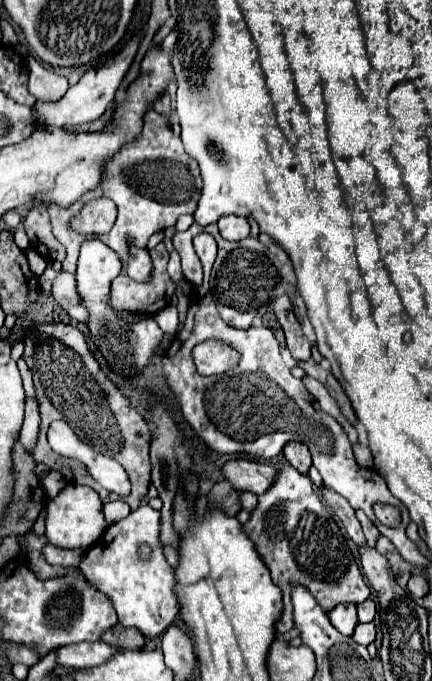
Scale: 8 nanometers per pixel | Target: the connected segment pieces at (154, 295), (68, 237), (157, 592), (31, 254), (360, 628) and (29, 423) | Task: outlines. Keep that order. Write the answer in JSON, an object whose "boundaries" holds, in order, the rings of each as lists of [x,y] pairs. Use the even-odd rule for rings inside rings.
{"boundaries":[[[[162,242],[150,250],[150,258],[154,264],[150,280],[136,282],[130,280],[126,274],[120,274],[112,280],[108,304],[114,310],[128,310],[142,316],[142,314],[154,314],[168,304],[174,292],[174,284],[166,272],[168,252]]],[[[148,110],[144,116],[144,130],[142,134],[126,144],[108,164],[102,174],[102,182],[96,190],[90,194],[84,194],[74,206],[62,210],[58,206],[48,206],[52,226],[54,226],[54,236],[66,246],[66,260],[62,262],[62,270],[66,272],[76,272],[76,260],[78,260],[78,248],[82,240],[88,238],[98,238],[104,244],[108,244],[122,260],[122,264],[128,258],[128,242],[134,242],[140,248],[146,248],[148,238],[156,232],[162,232],[166,226],[174,226],[178,216],[182,214],[192,214],[198,204],[198,196],[202,192],[202,176],[200,168],[192,162],[192,158],[186,154],[182,140],[176,138],[170,130],[170,124],[166,122],[164,116],[156,114],[154,110]],[[96,196],[106,196],[112,198],[114,204],[118,206],[118,220],[116,226],[108,234],[82,236],[80,232],[74,232],[70,228],[72,218],[80,212],[80,208],[90,202]]],[[[140,506],[124,520],[108,526],[100,542],[86,550],[78,566],[84,578],[110,598],[118,622],[138,628],[146,638],[160,636],[180,612],[180,604],[174,598],[174,568],[166,561],[159,535],[160,511]],[[142,544],[150,546],[150,558],[142,558]]],[[[26,248],[24,250],[26,252],[26,258],[28,258],[28,262],[30,262],[30,270],[36,274],[36,276],[42,276],[42,272],[46,270],[46,258],[44,256],[40,256],[38,252],[34,252],[34,248]]],[[[358,624],[356,630],[354,630],[354,634],[352,634],[352,638],[354,638],[358,644],[368,646],[368,644],[374,642],[374,638],[376,638],[376,628],[374,628],[374,624]]],[[[26,400],[26,418],[20,430],[20,442],[28,450],[34,446],[36,436],[38,436],[38,424],[40,424],[40,414],[38,414],[38,404],[34,400]]]]}

